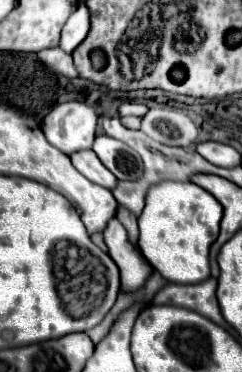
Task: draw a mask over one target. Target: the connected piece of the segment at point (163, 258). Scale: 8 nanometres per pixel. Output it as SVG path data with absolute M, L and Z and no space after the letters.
M162 181L150 187L146 195L146 207L142 215L138 217L140 225L140 251L146 257L146 261L160 271L160 275L174 283L200 283L202 279L210 277L210 263L208 263L208 251L210 245L216 241L220 231L220 219L222 219L222 205L202 187L186 181Z

